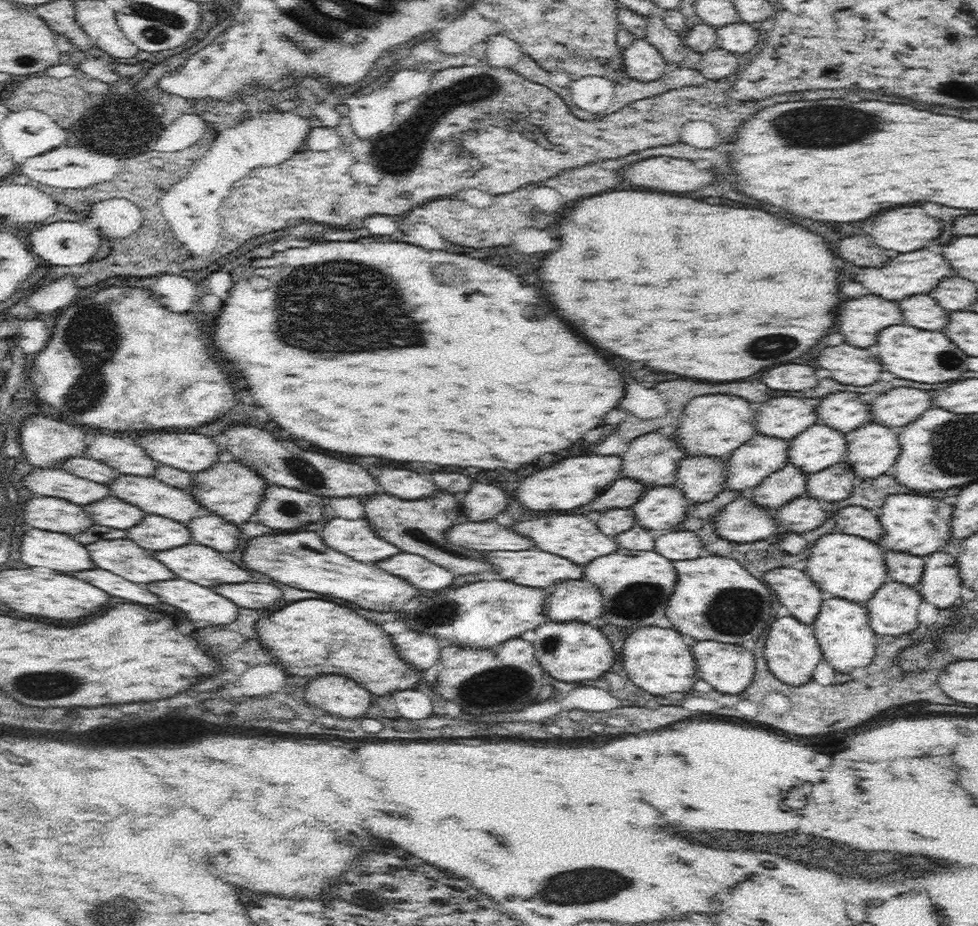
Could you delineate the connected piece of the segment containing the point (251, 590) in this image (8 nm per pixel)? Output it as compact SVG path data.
M244 582L244 584L220 584L214 586L216 594L232 598L238 606L262 610L270 608L282 598L282 591L274 584L260 582Z

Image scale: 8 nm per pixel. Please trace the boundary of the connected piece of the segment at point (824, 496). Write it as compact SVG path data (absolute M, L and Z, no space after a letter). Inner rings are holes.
M841 462L824 470L810 473L806 480L806 493L828 504L848 498L852 494L854 471L850 463Z

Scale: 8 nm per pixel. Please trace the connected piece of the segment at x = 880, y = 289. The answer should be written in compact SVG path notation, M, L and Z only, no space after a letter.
M918 250L890 258L884 268L862 268L860 274L854 274L854 280L866 286L876 296L882 296L886 300L904 300L914 294L924 294L936 288L938 282L954 274L953 268L942 254L934 254L930 250Z

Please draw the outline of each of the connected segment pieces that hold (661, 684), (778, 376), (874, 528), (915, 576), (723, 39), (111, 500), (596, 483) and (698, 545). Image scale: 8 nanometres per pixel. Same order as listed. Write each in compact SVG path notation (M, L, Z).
M637 628L626 638L619 657L628 678L642 690L650 694L670 694L670 692L688 692L698 680L696 660L690 646L684 644L682 634L674 628Z
M782 364L768 372L764 372L762 380L768 384L768 388L784 391L804 391L816 387L814 368L804 364Z
M845 506L832 515L835 526L842 530L842 533L850 533L878 543L882 538L882 525L878 516L872 514L870 509L861 506Z
M888 551L884 553L884 560L887 572L886 583L896 581L914 587L920 582L925 568L925 563L921 556Z
M740 21L715 28L716 45L730 52L745 53L759 47L759 31L752 28L750 23Z
M108 496L98 502L92 502L84 506L84 510L92 516L96 524L118 528L118 530L126 530L134 524L140 524L142 518L146 516L146 512L142 512L140 508L126 504L124 500L118 500L116 496Z
M572 456L560 462L554 462L550 468L540 470L528 476L518 492L518 500L530 510L572 510L598 498L608 490L622 474L622 458L620 456Z
M668 530L655 534L653 549L659 555L674 562L698 558L704 548L698 534L688 530Z

